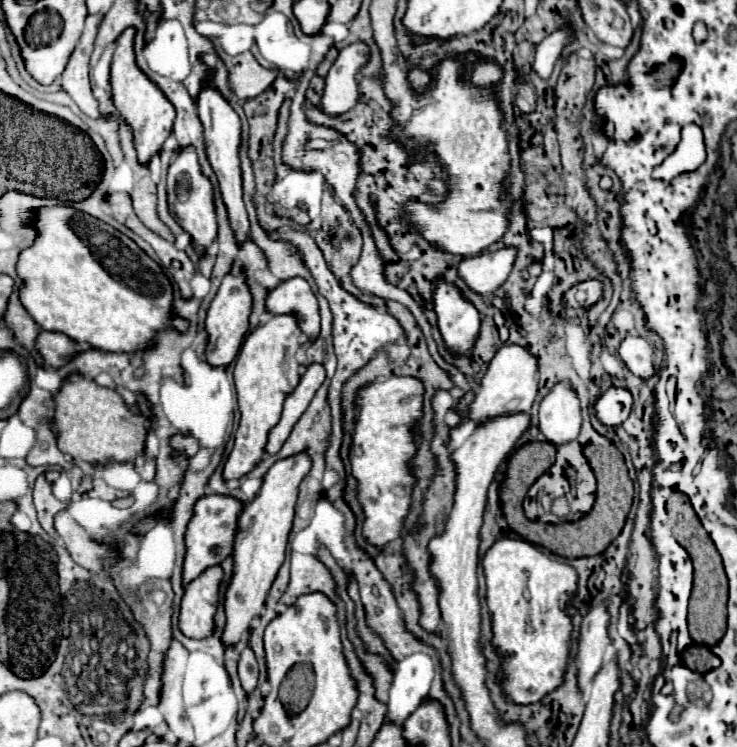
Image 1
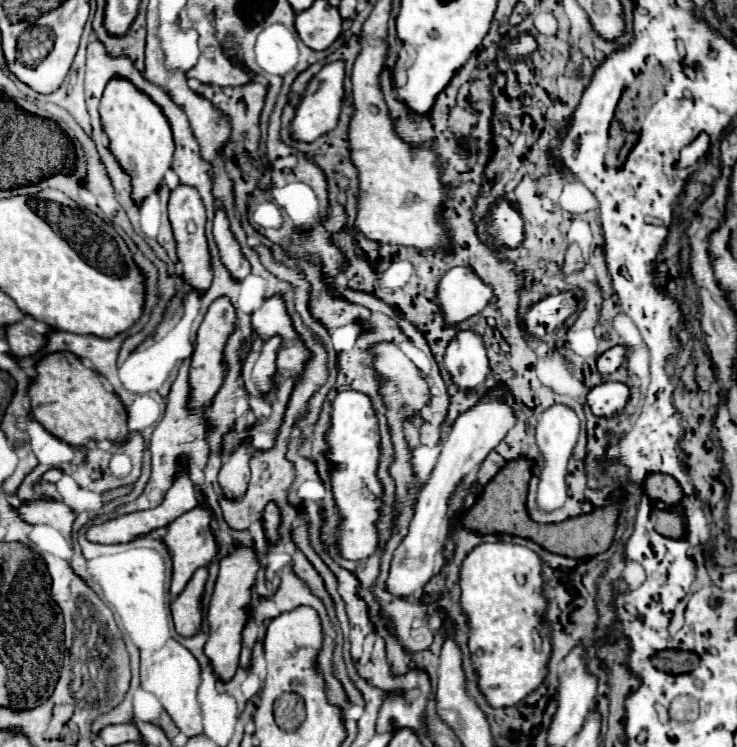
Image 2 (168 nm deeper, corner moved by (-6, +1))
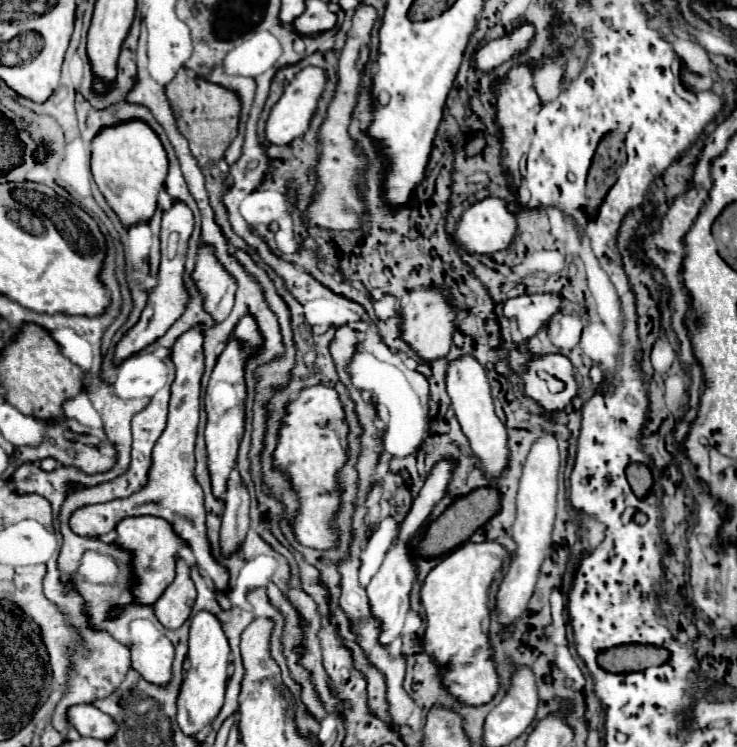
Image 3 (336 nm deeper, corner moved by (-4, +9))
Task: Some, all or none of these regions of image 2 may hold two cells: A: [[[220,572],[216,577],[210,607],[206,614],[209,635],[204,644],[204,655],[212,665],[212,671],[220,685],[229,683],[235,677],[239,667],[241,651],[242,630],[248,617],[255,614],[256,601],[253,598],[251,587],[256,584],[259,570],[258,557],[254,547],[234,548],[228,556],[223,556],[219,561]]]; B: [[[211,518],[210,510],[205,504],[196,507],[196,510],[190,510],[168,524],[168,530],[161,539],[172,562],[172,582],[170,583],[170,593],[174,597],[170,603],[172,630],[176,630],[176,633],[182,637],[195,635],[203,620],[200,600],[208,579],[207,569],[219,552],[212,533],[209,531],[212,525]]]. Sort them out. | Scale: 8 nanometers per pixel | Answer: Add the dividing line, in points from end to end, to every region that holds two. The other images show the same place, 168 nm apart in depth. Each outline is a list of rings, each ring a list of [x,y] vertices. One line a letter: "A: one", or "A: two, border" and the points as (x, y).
A: one
B: two, border (207, 567), (205, 565), (200, 566), (174, 598)

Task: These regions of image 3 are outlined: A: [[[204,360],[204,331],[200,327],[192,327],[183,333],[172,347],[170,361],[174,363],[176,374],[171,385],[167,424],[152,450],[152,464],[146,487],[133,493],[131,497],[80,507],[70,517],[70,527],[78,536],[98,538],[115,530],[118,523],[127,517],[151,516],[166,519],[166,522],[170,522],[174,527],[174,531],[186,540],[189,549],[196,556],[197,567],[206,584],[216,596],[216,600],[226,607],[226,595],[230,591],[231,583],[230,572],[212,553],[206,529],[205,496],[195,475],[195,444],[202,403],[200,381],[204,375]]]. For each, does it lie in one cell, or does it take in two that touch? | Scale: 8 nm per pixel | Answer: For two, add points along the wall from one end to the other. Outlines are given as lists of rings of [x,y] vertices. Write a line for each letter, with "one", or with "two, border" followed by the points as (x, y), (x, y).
A: one

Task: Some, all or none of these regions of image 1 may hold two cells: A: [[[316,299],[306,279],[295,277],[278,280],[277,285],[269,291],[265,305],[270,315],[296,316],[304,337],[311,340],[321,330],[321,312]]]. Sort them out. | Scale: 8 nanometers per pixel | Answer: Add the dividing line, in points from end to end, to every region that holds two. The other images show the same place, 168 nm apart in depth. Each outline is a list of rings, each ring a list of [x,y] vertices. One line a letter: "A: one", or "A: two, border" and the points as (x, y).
A: one

